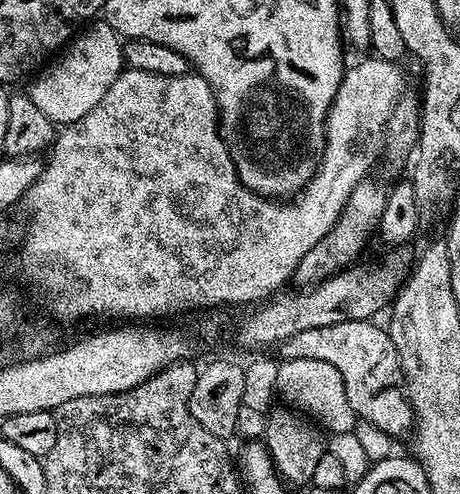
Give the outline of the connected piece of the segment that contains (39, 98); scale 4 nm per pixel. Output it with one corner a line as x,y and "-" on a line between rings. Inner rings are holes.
96,21
83,33
77,34
67,44
66,50
57,54
31,80
33,83
26,87
26,94
34,105
38,105
38,109
42,109
42,113
46,113
46,117
50,117
52,123
67,125
78,121
78,117
86,117
86,113
90,113
90,109
102,101
106,89
114,85
125,67
121,36
109,23

